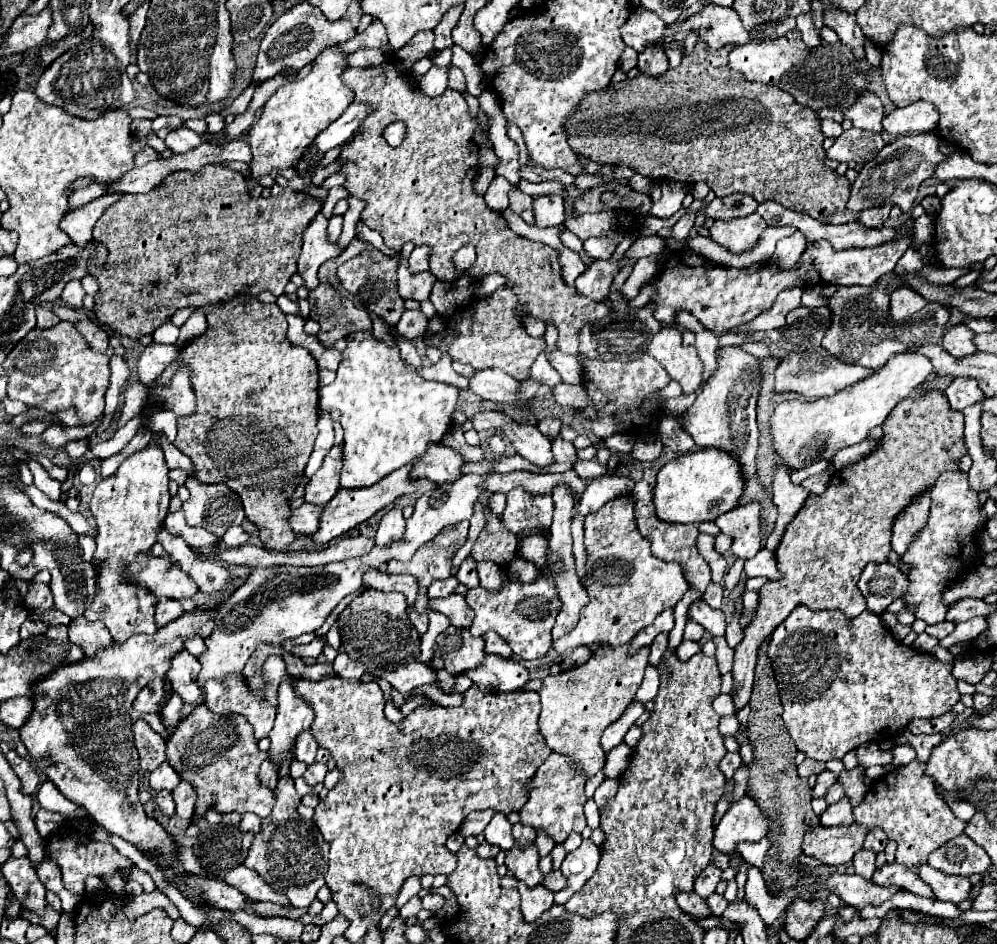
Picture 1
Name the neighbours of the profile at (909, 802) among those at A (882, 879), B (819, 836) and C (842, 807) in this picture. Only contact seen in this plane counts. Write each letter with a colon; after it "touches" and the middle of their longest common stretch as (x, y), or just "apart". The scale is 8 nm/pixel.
A: touches (906, 866)
B: touches (862, 824)
C: touches (853, 814)

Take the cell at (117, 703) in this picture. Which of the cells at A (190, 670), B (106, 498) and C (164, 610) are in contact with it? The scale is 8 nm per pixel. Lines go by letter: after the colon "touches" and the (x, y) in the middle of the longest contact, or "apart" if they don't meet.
A: touches (168, 660)
B: touches (136, 634)
C: touches (172, 620)

